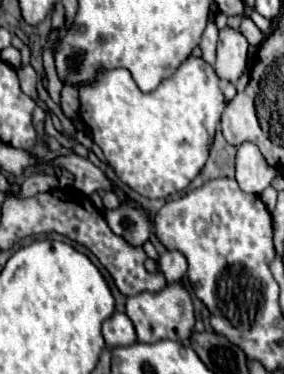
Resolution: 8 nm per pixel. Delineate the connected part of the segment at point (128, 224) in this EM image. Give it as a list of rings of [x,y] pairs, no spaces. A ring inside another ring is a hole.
[[[136,202],[122,204],[120,208],[106,212],[104,216],[108,226],[134,246],[142,246],[150,238],[152,224],[148,220],[148,214]]]

